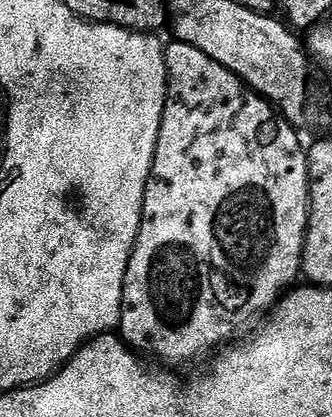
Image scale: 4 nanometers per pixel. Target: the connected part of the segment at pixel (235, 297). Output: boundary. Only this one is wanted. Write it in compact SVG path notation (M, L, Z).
M179 41L169 42L164 48L168 96L160 118L158 145L152 162L152 175L146 185L144 208L136 247L126 269L124 282L124 308L120 314L119 334L129 347L137 352L149 351L161 359L161 364L180 369L183 363L196 363L212 355L227 339L236 339L255 319L263 320L272 308L288 294L290 288L301 278L304 266L304 242L308 236L308 221L312 206L312 182L308 179L308 152L296 136L297 128L289 123L268 100L249 89L240 78L218 65L202 49Z

